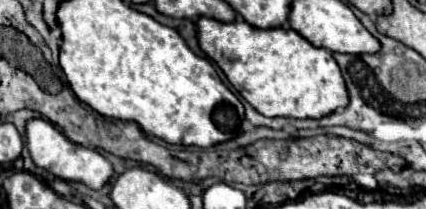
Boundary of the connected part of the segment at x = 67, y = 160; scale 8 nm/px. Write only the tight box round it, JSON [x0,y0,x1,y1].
[26,119,114,191]

